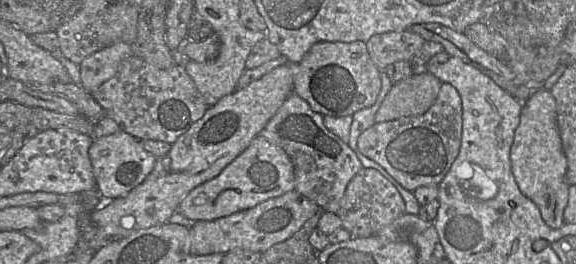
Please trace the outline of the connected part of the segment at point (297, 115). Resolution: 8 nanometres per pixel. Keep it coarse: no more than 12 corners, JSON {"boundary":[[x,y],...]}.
{"boundary":[[292,92],[259,135],[294,190],[336,214],[363,165]]}

